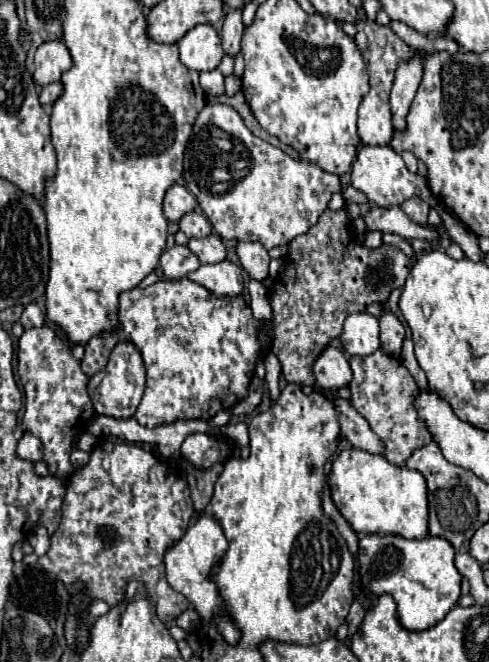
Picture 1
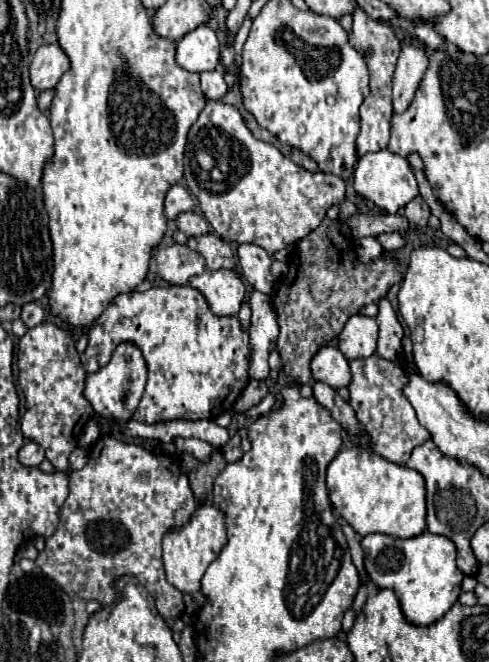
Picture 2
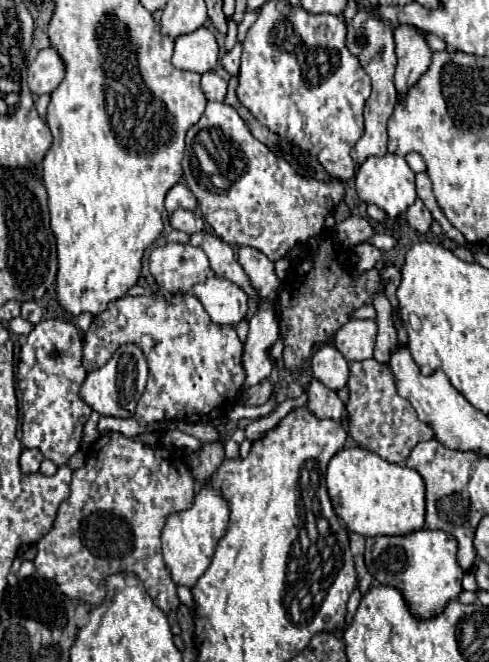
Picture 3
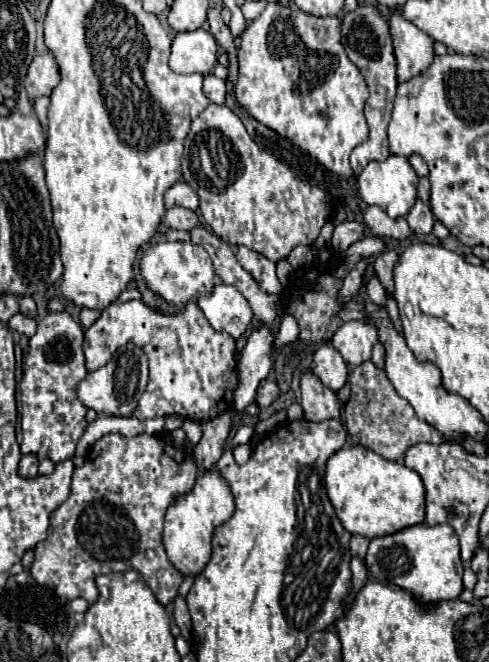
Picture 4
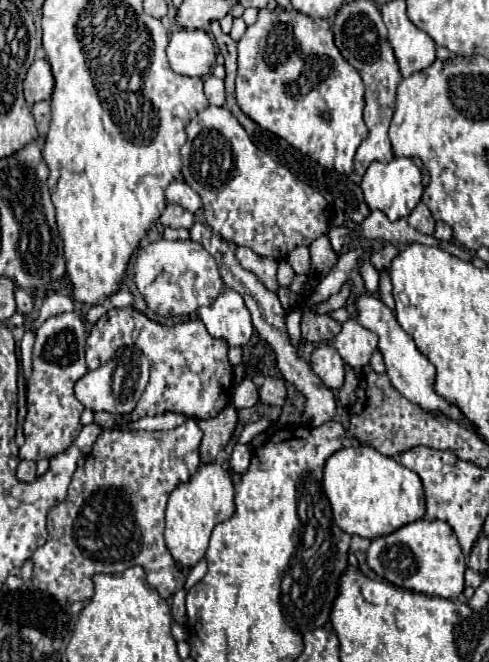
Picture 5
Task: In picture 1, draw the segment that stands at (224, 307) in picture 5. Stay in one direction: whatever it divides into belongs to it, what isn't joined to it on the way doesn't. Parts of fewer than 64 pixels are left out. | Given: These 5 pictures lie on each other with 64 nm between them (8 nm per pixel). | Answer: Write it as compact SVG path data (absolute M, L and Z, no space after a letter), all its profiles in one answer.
M228 258L216 264L202 264L188 274L188 280L202 284L216 296L238 296L244 290L242 268Z

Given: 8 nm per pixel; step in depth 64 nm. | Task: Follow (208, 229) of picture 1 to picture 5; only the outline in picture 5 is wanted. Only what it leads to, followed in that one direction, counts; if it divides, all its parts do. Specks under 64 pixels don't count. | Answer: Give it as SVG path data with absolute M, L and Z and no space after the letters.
M168 204L160 216L160 222L164 226L170 226L170 228L190 228L194 224L194 214L184 210L182 206Z

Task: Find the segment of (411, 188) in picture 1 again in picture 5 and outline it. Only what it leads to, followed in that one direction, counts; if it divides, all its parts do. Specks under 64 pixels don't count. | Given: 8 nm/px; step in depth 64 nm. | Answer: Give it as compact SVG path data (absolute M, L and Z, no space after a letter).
M394 158L388 164L372 162L368 166L366 174L362 176L360 188L364 192L364 200L366 200L368 208L382 210L390 220L406 218L412 212L412 208L420 202L422 192L424 192L420 170L416 168L416 164L410 158Z

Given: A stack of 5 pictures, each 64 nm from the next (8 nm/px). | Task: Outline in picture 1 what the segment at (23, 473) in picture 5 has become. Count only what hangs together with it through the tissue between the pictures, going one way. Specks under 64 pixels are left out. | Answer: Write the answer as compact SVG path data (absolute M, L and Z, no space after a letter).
M24 432L24 436L20 438L18 442L18 448L16 448L18 456L24 458L24 460L30 460L30 462L38 462L42 460L42 442L32 436L30 432Z

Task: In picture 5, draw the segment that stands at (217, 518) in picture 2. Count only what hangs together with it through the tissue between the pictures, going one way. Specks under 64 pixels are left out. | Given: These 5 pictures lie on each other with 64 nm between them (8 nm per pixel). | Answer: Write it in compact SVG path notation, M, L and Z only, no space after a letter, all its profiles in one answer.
M204 464L190 478L190 482L180 484L168 498L166 506L166 548L170 550L174 562L182 568L196 566L208 550L210 532L218 522L224 522L234 512L234 488L228 472L220 464Z

